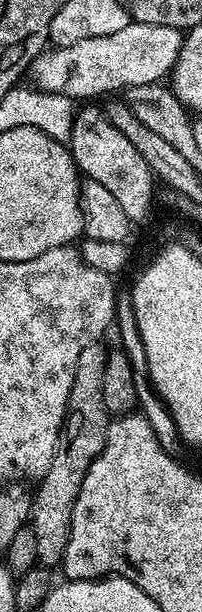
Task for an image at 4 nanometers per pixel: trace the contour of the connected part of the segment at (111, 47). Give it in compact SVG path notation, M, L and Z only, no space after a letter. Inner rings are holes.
M130 20L127 28L123 28L119 32L111 32L111 36L95 36L79 40L69 46L53 46L41 51L31 61L27 74L32 78L30 81L40 90L63 92L68 98L74 100L80 100L80 98L85 98L81 100L91 100L94 99L91 97L95 94L105 94L108 90L121 92L131 86L161 82L164 74L166 77L177 63L182 41L182 31L176 30L174 26Z

